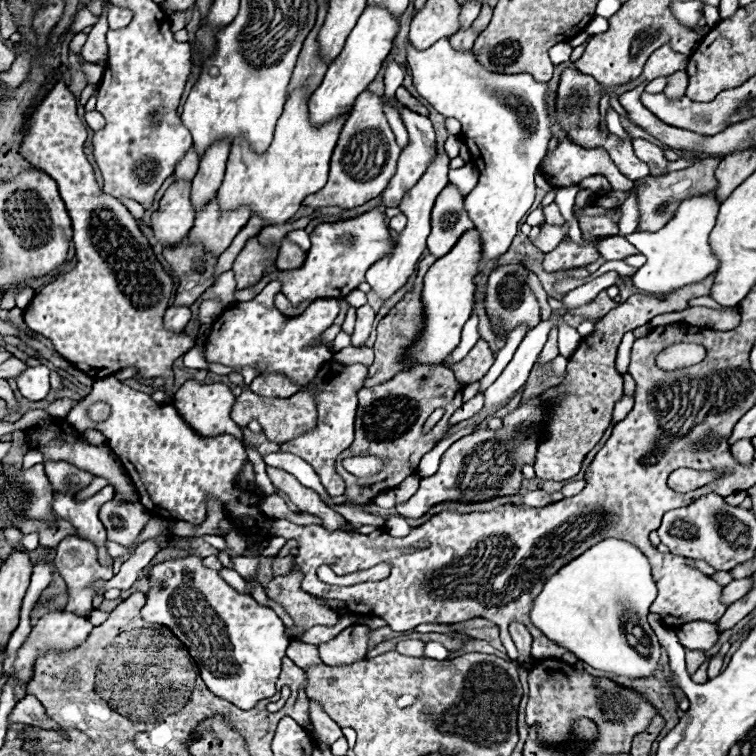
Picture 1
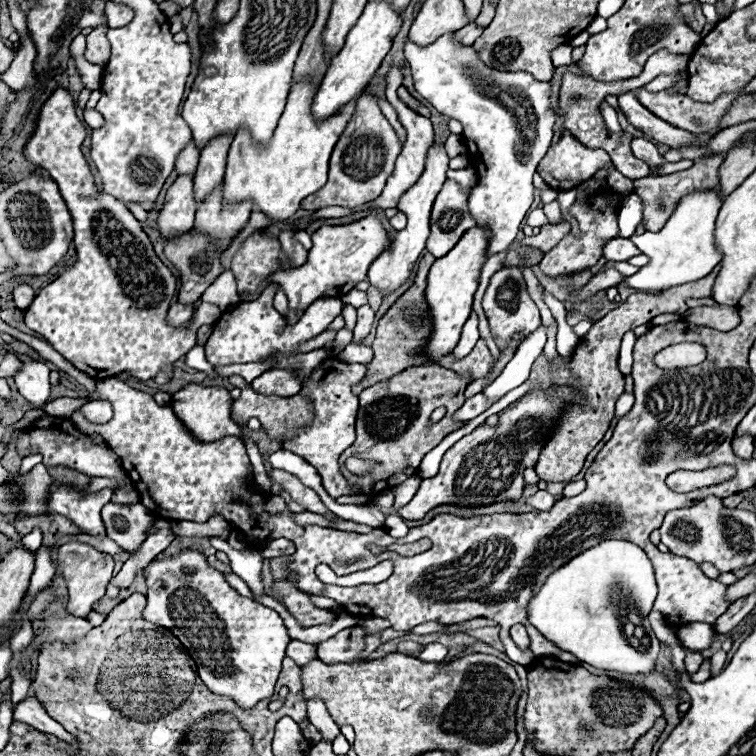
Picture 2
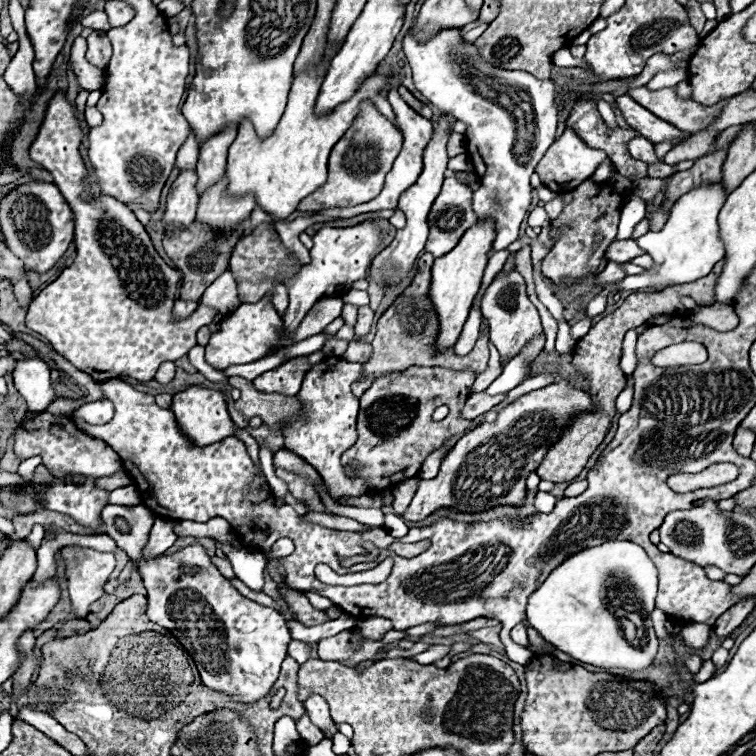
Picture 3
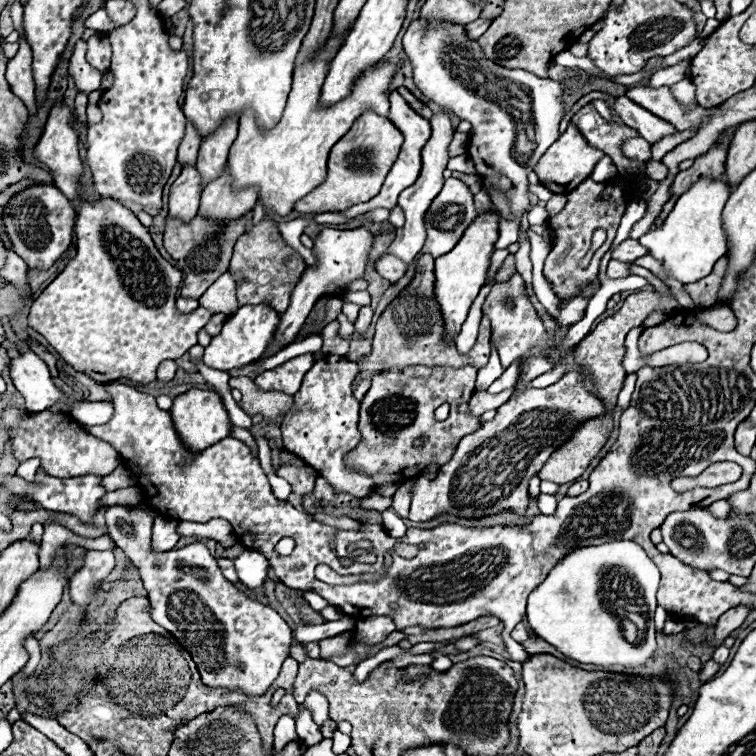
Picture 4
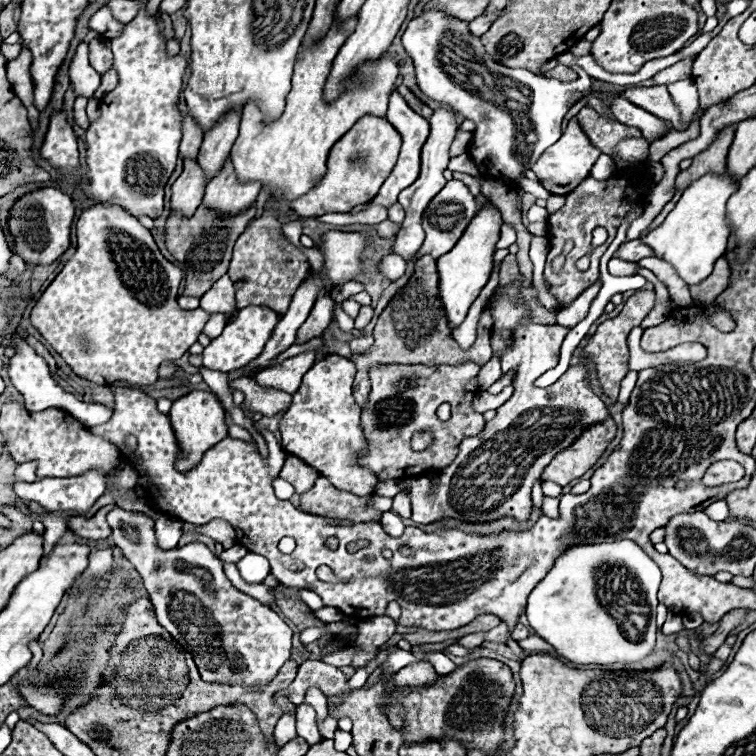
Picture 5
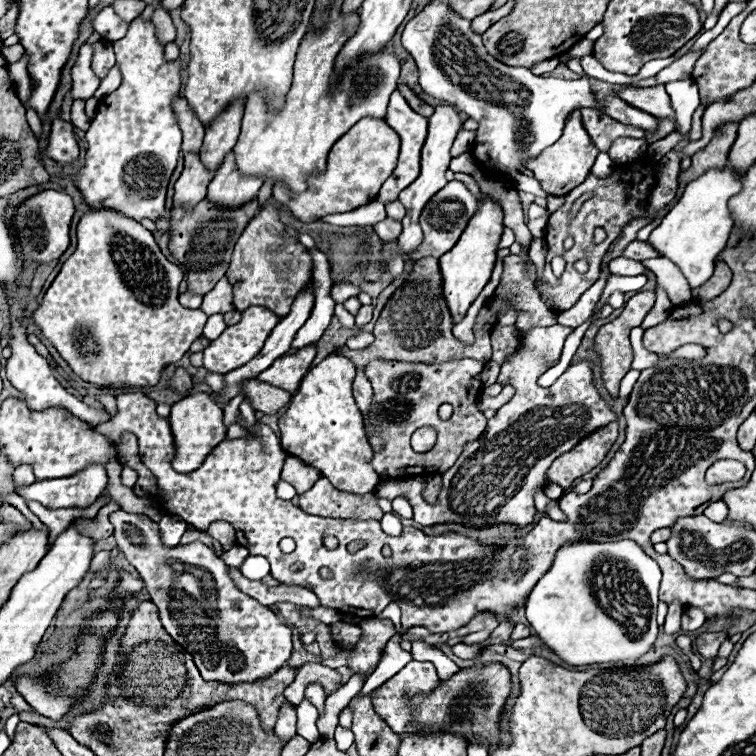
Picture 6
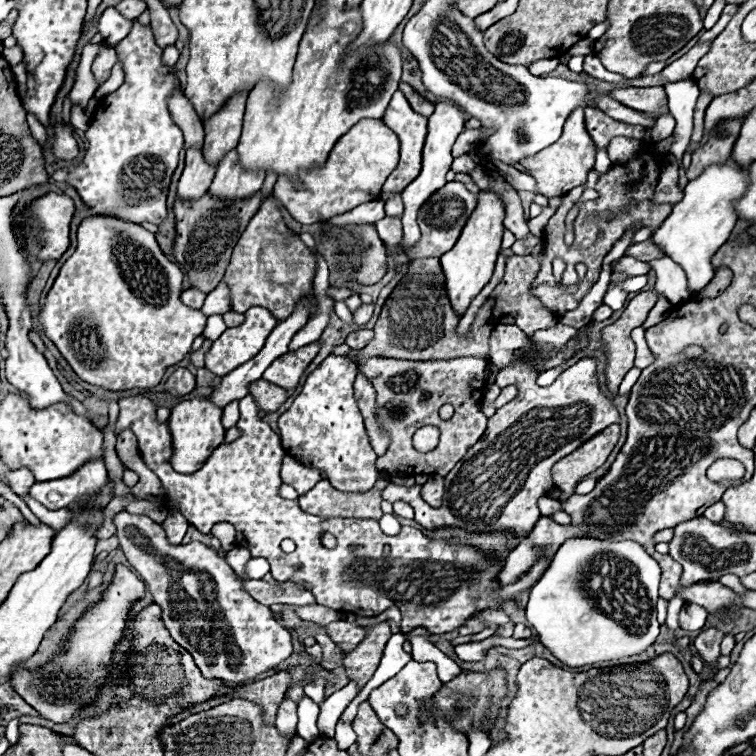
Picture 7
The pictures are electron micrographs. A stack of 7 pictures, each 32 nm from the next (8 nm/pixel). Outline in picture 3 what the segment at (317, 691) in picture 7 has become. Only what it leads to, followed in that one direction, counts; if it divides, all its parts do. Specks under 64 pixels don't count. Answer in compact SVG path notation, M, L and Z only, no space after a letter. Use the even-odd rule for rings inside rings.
M314 694L314 696L310 696L310 698L304 702L304 706L306 706L306 712L308 712L312 724L318 726L318 728L324 732L326 738L334 738L334 734L338 732L338 726L332 722L332 718L330 718L330 714L328 714L328 704L326 704L326 700L324 700L322 696Z

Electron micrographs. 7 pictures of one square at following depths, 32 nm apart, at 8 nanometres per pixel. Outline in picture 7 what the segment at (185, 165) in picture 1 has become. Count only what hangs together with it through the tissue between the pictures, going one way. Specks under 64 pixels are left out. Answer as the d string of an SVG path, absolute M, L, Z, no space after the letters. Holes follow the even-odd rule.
M180 88L170 98L170 112L174 116L174 122L184 132L184 150L200 148L202 146L202 140L204 140L202 120L198 118L198 114L194 114L194 108L190 108L188 98L182 94Z

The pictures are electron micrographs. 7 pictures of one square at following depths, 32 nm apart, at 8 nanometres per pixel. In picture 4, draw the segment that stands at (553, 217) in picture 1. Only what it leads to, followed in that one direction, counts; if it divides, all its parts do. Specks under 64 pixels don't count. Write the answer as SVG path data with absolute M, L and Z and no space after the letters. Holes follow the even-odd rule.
M554 194L552 198L546 203L546 210L550 217L558 214L567 202L567 197L565 194Z

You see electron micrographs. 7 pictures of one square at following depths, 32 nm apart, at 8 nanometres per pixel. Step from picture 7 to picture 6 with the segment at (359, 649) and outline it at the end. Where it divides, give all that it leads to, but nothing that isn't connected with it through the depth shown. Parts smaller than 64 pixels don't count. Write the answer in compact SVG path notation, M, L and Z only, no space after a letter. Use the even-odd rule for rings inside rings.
M371 618L367 622L360 625L362 636L355 648L352 650L350 660L348 660L348 668L352 668L352 672L366 672L372 674L372 670L376 668L380 654L384 650L384 644L396 634L396 628L392 624L392 620L388 618Z

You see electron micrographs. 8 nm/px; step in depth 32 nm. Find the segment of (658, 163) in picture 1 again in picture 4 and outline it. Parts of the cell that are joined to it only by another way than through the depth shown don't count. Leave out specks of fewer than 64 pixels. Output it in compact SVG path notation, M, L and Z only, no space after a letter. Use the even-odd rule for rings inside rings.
M630 138L630 142L624 142L624 154L628 158L640 160L640 162L650 162L652 160L652 144L646 142L644 138Z

